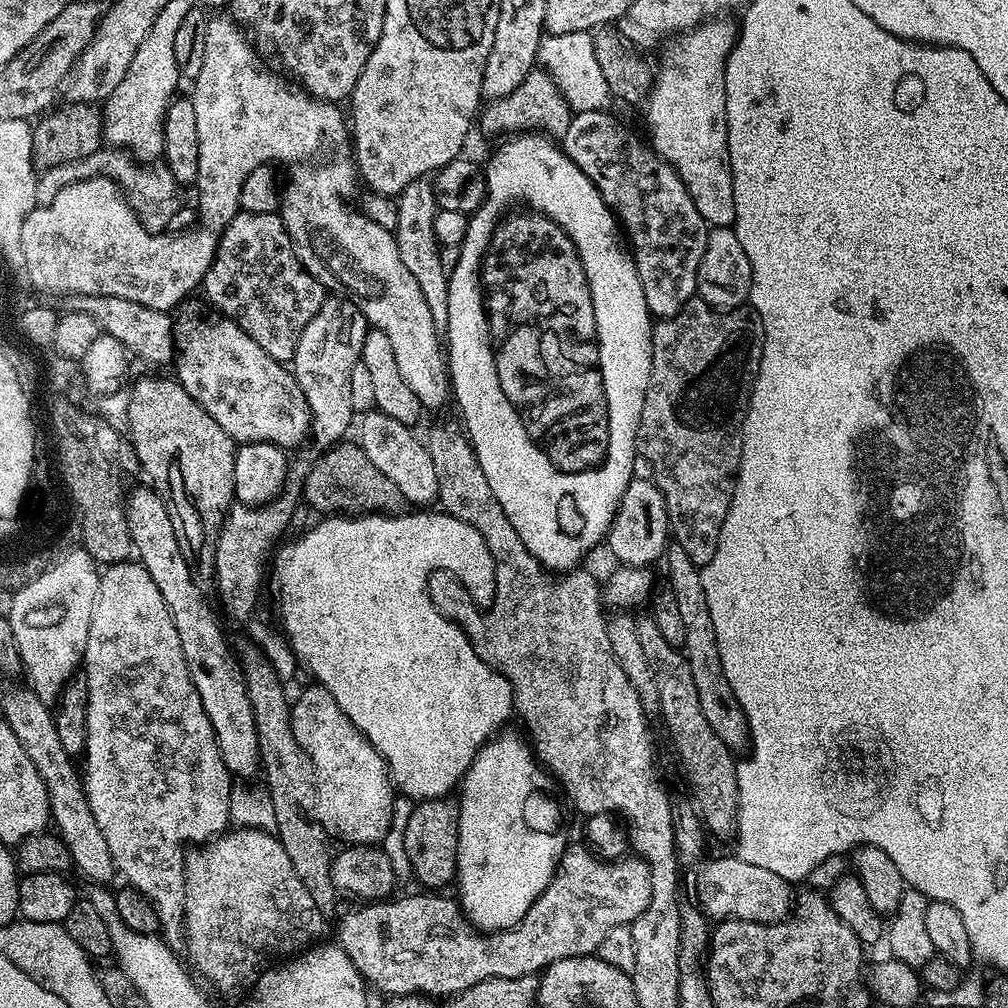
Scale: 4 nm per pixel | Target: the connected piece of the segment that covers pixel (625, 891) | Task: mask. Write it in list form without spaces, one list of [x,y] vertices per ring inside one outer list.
[[[575,842],[569,843],[564,849],[560,864],[556,867],[554,878],[550,882],[550,886],[546,886],[546,890],[534,902],[534,906],[527,911],[523,919],[513,929],[501,930],[497,933],[485,933],[474,927],[462,913],[459,903],[452,897],[444,898],[442,894],[433,894],[430,892],[421,892],[422,894],[412,894],[404,898],[391,900],[383,900],[369,903],[364,909],[348,915],[344,924],[340,928],[338,936],[338,946],[343,949],[344,953],[354,962],[355,968],[358,970],[365,983],[368,983],[380,990],[384,994],[390,995],[390,998],[403,998],[409,996],[452,996],[475,989],[479,984],[483,984],[488,980],[522,980],[532,974],[537,975],[546,970],[556,961],[566,960],[568,957],[590,956],[599,953],[602,942],[606,938],[606,934],[611,928],[622,928],[631,925],[632,921],[638,918],[638,914],[642,914],[642,910],[646,910],[650,906],[650,884],[647,871],[641,866],[641,863],[634,858],[621,859],[619,862],[611,863],[608,870],[598,866],[594,857],[587,852],[580,844]]]

